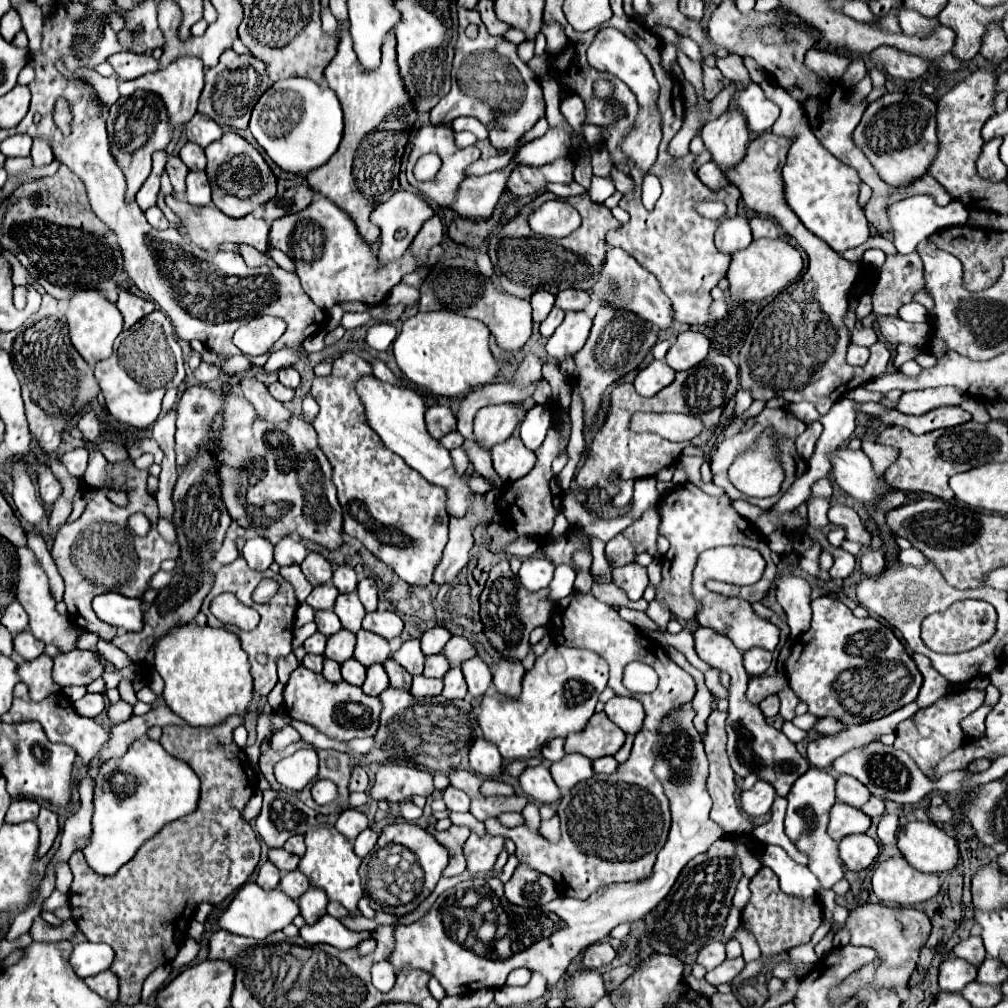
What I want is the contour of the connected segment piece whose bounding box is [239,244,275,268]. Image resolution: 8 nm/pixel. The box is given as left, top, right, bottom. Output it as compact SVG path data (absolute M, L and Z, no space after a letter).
M241 244L241 246L239 246L239 252L241 252L241 258L245 260L245 264L247 264L249 268L255 268L255 266L259 266L259 264L275 264L271 258L259 254L259 252L257 252L255 248L251 248L251 246Z

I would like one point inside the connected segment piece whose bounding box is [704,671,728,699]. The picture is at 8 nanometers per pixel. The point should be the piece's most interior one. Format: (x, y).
(712, 681)

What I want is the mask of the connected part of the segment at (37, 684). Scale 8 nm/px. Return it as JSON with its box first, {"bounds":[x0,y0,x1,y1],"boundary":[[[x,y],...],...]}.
{"bounds":[17,654,61,702],"boundary":[[[41,654],[37,660],[23,662],[17,668],[17,674],[19,674],[21,682],[25,682],[27,688],[29,688],[31,700],[39,702],[39,700],[47,698],[49,694],[61,690],[57,684],[53,684],[51,668],[53,668],[53,660],[47,654]]]}

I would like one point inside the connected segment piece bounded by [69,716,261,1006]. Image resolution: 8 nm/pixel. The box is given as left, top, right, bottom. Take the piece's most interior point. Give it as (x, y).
(142, 912)

